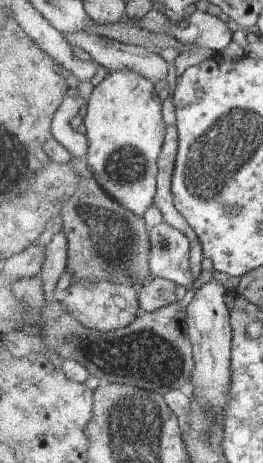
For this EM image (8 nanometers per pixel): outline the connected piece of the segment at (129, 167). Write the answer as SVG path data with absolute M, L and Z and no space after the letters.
M124 67L108 73L93 88L84 118L89 142L85 160L90 176L110 198L139 217L155 204L157 197L159 160L167 135L162 101L153 80Z

